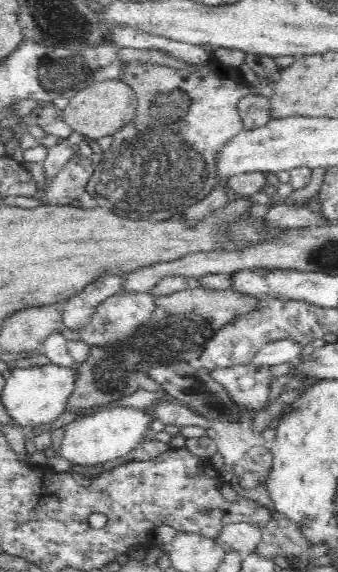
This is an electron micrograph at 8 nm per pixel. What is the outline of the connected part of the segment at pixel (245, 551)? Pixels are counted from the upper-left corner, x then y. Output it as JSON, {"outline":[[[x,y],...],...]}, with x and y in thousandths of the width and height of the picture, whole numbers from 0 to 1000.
{"outline":[[[701,913],[678,916],[648,934],[648,946],[719,972],[754,967],[775,948],[775,930],[760,918]]]}

